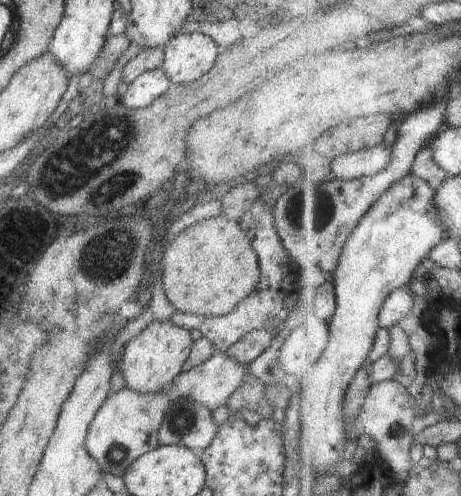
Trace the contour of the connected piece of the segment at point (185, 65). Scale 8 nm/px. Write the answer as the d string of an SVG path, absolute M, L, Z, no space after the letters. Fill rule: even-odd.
M201 33L173 37L163 48L162 68L171 84L189 84L207 74L222 51L211 38Z

